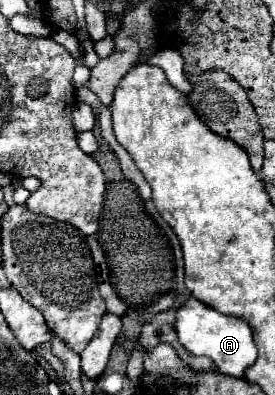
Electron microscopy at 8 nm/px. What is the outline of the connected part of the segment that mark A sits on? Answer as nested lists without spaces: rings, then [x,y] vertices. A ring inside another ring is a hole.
[[[190,298],[182,308],[178,308],[176,324],[180,344],[194,356],[208,356],[216,370],[234,378],[244,378],[246,368],[250,368],[258,358],[258,348],[252,338],[252,328],[248,322],[236,316],[224,316],[216,312],[214,308],[198,302],[196,298]]]

